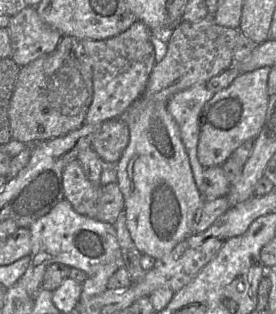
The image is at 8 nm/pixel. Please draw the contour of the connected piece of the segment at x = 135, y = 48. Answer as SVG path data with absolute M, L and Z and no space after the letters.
M136 20L126 31L103 40L83 39L81 43L92 66L93 99L87 110L85 123L100 125L106 120L119 118L122 113L144 92L155 65L155 50L151 42L152 32L141 21Z

